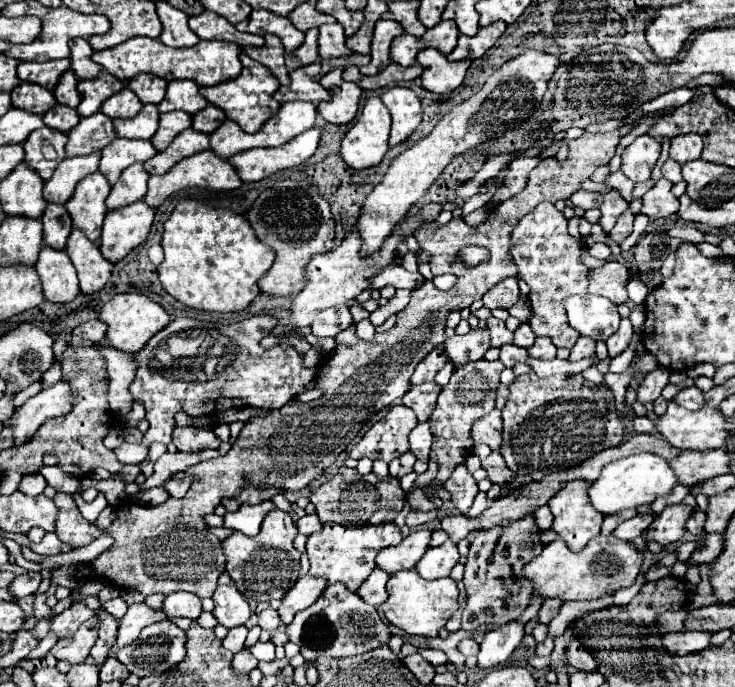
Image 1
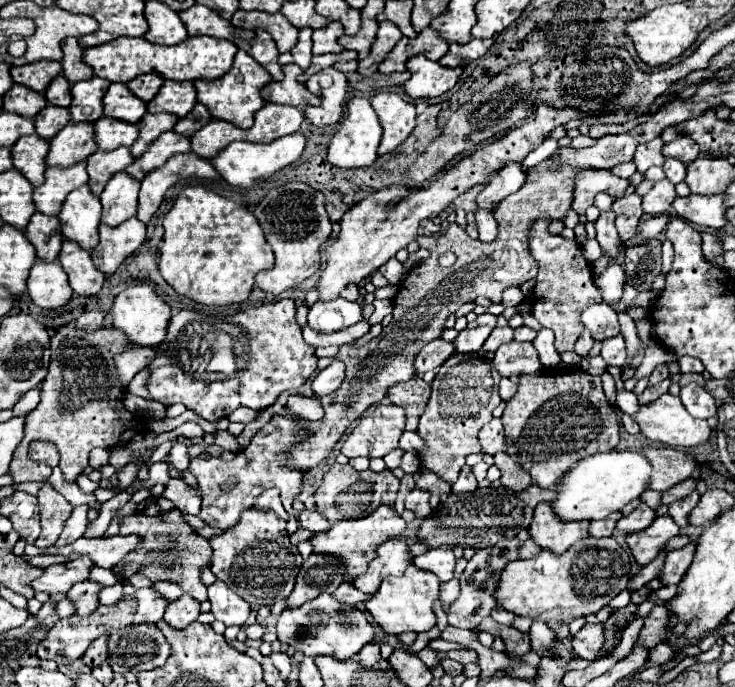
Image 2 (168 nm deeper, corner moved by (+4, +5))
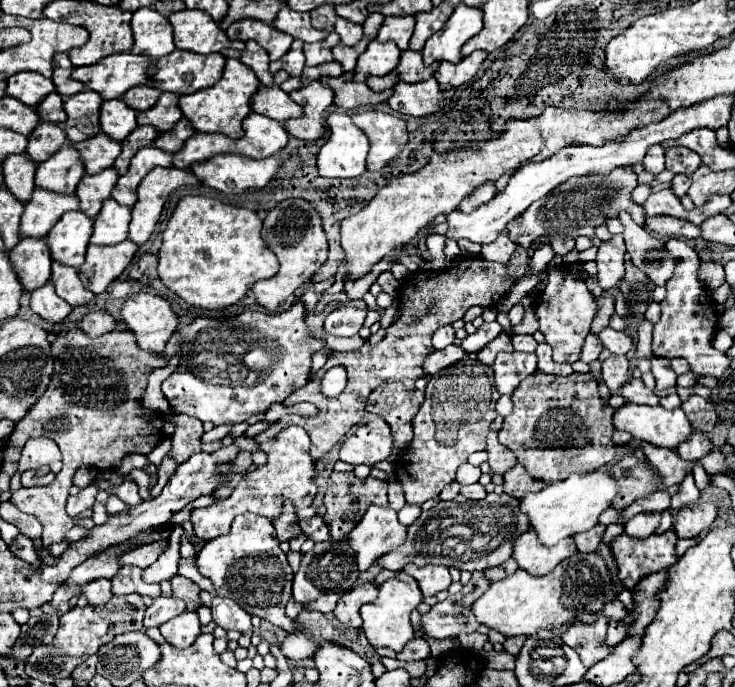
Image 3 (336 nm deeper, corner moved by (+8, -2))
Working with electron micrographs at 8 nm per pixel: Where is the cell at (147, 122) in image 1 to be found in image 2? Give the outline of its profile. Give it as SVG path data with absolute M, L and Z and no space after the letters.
M102 116L96 124L96 142L100 150L132 146L136 138L138 138L138 124L126 124L122 120L114 120L108 116Z

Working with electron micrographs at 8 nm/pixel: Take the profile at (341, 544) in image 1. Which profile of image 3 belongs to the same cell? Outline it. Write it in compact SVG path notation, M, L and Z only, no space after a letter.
M370 505L362 517L362 521L358 523L358 527L352 529L348 543L352 543L352 549L356 551L356 563L360 571L366 571L378 557L394 551L396 547L400 547L406 539L406 527L398 521L398 513L390 507L376 507Z

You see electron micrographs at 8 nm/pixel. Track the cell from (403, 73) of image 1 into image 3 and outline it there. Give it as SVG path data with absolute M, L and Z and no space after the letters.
M342 75L336 79L320 79L320 83L324 83L326 87L330 87L334 91L334 105L338 105L346 111L354 111L358 107L382 103L392 95L392 89L382 91L382 93L374 93L366 83L356 83L352 79L342 77Z

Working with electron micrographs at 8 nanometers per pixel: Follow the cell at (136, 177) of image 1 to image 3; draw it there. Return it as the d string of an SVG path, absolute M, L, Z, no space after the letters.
M106 199L94 221L94 231L90 237L92 245L116 245L128 237L130 209L120 207L114 199Z

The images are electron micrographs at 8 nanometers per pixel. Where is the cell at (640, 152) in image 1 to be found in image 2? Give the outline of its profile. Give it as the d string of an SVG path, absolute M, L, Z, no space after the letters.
M656 138L656 140L652 140L652 142L646 142L646 144L638 144L632 162L636 164L636 170L638 170L640 174L644 174L644 172L646 172L650 166L654 166L654 164L664 164L662 146L664 146L664 142L662 142L660 138Z

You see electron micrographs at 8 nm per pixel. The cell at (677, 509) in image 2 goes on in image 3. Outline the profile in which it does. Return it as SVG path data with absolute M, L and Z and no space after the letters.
M686 473L686 477L684 477L682 483L680 483L678 493L674 495L674 507L676 507L676 505L682 507L682 505L688 505L688 503L694 503L698 497L700 497L700 491L698 491L698 487L694 485L692 473Z

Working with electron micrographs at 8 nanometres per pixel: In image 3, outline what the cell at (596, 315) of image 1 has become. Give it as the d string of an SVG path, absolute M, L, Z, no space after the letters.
M606 327L598 337L600 337L602 345L614 355L626 355L630 349L634 349L634 339L628 337L624 331L614 331L614 329Z

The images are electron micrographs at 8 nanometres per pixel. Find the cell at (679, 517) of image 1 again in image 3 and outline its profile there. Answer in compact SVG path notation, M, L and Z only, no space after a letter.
M674 531L650 535L646 539L634 539L626 533L618 535L610 543L610 549L624 589L632 589L642 577L674 565L680 559L676 553L676 541L678 537Z

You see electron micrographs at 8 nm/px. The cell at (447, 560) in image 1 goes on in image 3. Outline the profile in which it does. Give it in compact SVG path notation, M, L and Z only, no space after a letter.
M408 563L408 567L404 567L404 573L408 573L410 577L414 577L418 581L418 587L422 589L424 599L436 595L438 591L448 589L450 583L452 583L448 567L440 567L440 565L416 567L416 565Z

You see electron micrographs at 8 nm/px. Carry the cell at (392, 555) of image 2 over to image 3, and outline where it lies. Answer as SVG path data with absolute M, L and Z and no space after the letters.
M362 583L360 587L352 589L350 593L344 593L334 609L336 621L346 627L346 629L360 629L362 627L362 617L360 617L360 607L364 603L372 603L378 595L378 587L374 583Z

